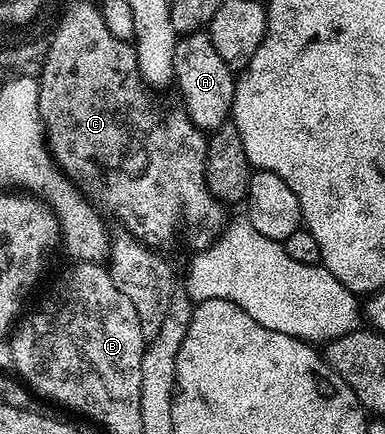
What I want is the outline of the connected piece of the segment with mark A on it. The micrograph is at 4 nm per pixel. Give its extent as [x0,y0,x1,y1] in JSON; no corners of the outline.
[174,31,236,131]

